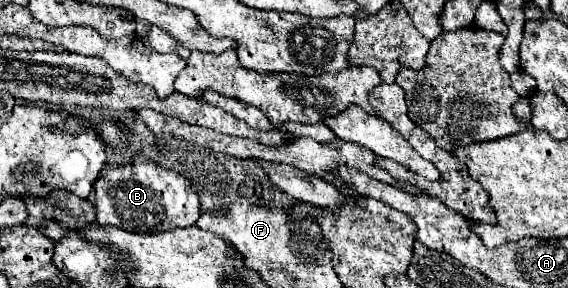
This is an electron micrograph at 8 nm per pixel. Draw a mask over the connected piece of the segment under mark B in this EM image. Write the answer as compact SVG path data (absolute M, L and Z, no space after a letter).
M136 152L132 154L132 164L120 164L114 168L104 168L100 172L100 178L94 184L96 188L96 222L102 226L120 226L128 232L162 232L162 230L172 230L172 228L188 228L194 226L196 220L200 218L200 200L198 194L192 190L190 182L172 172L164 170L158 164L150 162L146 156L138 156Z

